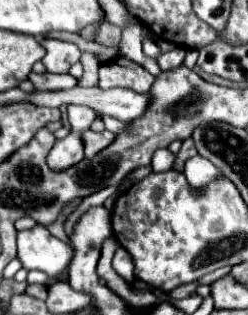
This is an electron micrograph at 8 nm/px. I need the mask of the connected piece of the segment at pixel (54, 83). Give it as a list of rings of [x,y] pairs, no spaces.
[[[31,73],[29,75],[29,81],[33,83],[35,89],[41,89],[41,91],[55,91],[55,89],[71,89],[77,85],[77,79],[71,77],[69,73],[65,75],[53,75],[53,73],[43,73],[43,75],[37,75],[37,73]]]

